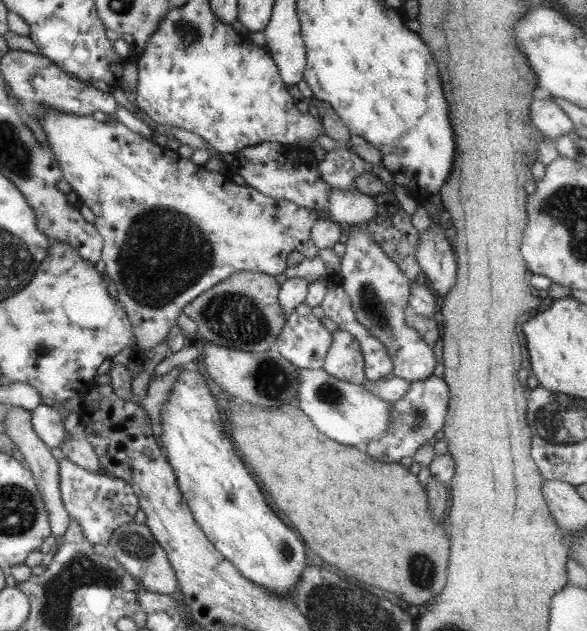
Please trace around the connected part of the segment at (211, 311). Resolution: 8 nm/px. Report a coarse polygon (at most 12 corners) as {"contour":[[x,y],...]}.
{"contour":[[240,271],[183,308],[192,342],[272,350],[280,286]]}

